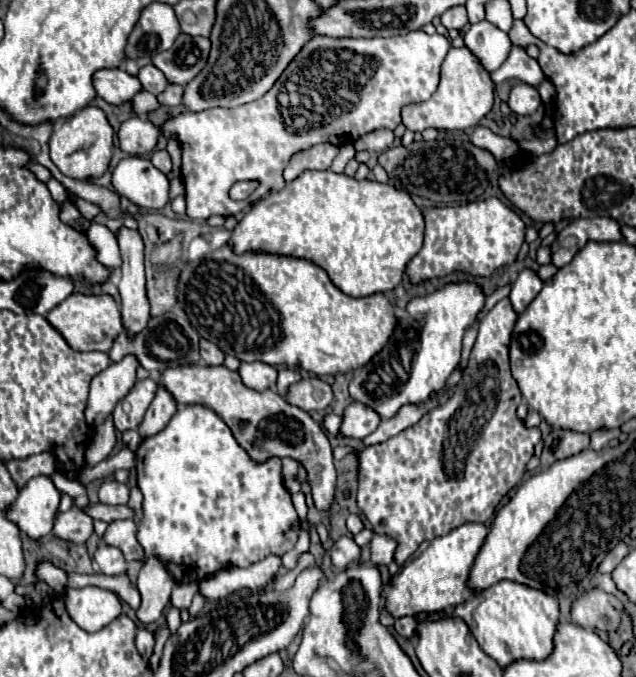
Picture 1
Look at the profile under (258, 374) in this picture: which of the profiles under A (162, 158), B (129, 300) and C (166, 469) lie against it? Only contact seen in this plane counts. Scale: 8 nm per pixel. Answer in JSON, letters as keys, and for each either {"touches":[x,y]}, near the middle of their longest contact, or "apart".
{"A":"apart","B":"apart","C":"apart"}

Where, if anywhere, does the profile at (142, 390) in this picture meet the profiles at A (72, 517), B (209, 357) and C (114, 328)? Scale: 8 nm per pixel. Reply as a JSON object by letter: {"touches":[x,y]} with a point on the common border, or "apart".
{"A":"apart","B":"apart","C":"apart"}

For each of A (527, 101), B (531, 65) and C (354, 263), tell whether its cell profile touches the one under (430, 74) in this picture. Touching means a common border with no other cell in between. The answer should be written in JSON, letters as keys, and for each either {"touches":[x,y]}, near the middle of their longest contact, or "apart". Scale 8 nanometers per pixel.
{"A":"apart","B":"apart","C":{"touches":[260,199]}}

